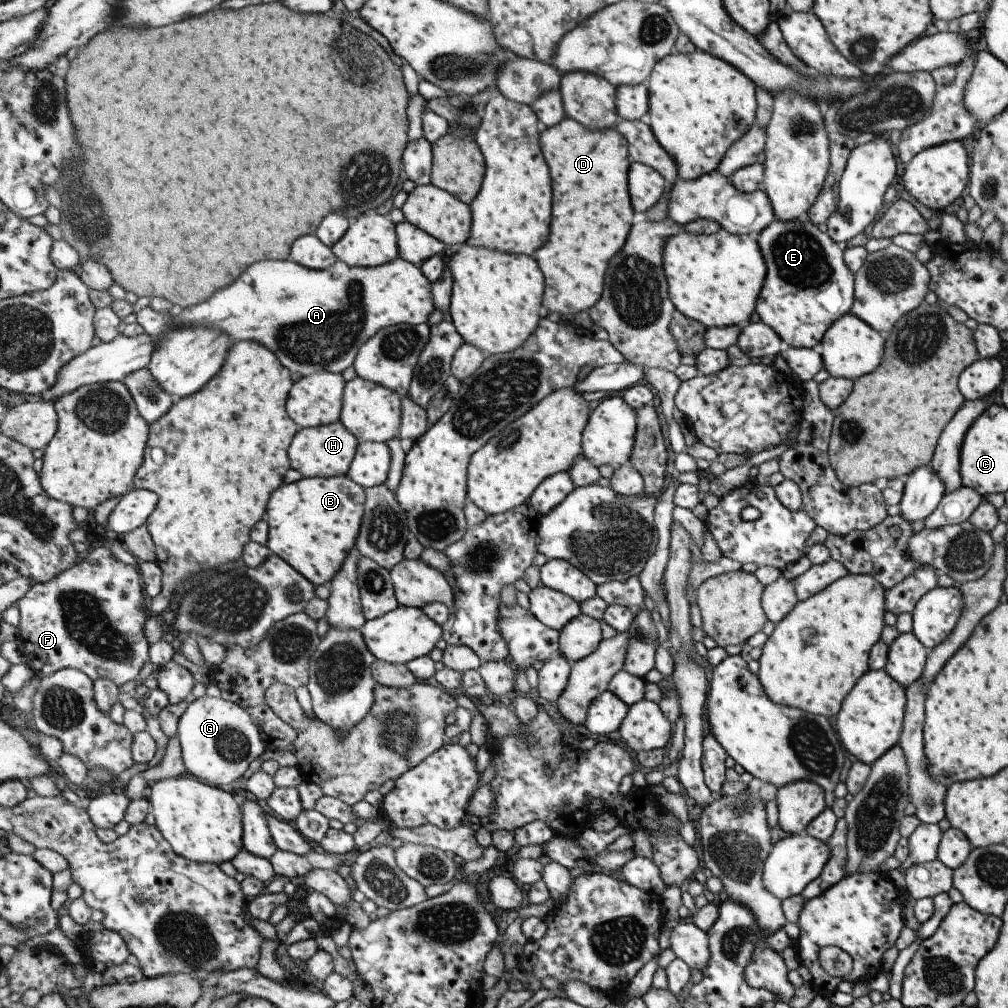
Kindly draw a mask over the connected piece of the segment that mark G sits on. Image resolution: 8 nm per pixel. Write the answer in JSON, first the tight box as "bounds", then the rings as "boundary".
{"bounds":[178,695,268,788],"boundary":[[[204,695],[190,703],[181,717],[178,735],[182,742],[182,753],[188,773],[212,787],[228,788],[231,782],[241,779],[241,776],[249,770],[249,766],[268,750],[263,732],[253,722],[248,711],[239,703],[225,700],[222,696]]]}

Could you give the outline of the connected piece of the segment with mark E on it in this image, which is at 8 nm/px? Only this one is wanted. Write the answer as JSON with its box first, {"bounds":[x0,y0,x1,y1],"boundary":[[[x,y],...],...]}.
{"bounds":[755,216,854,349],"boundary":[[[801,216],[794,221],[781,222],[777,220],[771,221],[767,228],[763,232],[756,234],[755,239],[757,242],[761,242],[761,254],[765,254],[765,266],[769,266],[769,278],[764,278],[765,290],[761,290],[761,302],[757,302],[757,316],[759,320],[769,326],[769,328],[777,334],[783,346],[793,347],[794,349],[811,349],[812,346],[819,343],[827,330],[827,327],[838,318],[841,318],[844,314],[850,312],[850,306],[853,302],[854,297],[854,274],[850,273],[850,270],[845,266],[842,259],[842,245],[838,245],[833,242],[833,239],[829,238],[826,232],[820,232],[817,227],[808,219],[807,216]]]}

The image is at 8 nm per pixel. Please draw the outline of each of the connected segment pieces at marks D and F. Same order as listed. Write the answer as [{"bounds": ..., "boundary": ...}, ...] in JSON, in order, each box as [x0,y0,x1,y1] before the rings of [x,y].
[{"bounds":[534,117,639,315],"boundary":[[[570,117],[552,128],[544,128],[541,134],[540,146],[552,174],[554,204],[551,237],[534,257],[544,272],[544,307],[550,312],[573,315],[588,312],[604,297],[605,278],[612,259],[624,249],[632,226],[639,219],[629,191],[633,161],[628,145],[628,139],[617,126],[592,130]]]},{"bounds":[3,543,152,686],"boundary":[[[93,543],[89,551],[82,556],[73,568],[56,576],[52,581],[33,584],[31,590],[28,590],[27,594],[18,603],[15,602],[15,604],[11,605],[4,612],[3,619],[13,626],[20,627],[19,634],[21,636],[21,644],[23,644],[23,652],[25,652],[27,658],[29,658],[26,662],[34,670],[35,674],[45,677],[55,674],[61,669],[72,668],[84,671],[84,673],[88,674],[94,682],[99,679],[111,679],[115,684],[120,686],[121,684],[125,684],[125,682],[137,680],[141,668],[143,668],[147,662],[152,662],[150,657],[151,645],[149,644],[149,640],[147,640],[145,632],[147,618],[151,617],[150,612],[146,608],[149,602],[150,600],[147,598],[147,594],[144,590],[143,575],[140,573],[140,570],[137,570],[135,565],[130,565],[120,558],[117,558],[109,547]]]}]

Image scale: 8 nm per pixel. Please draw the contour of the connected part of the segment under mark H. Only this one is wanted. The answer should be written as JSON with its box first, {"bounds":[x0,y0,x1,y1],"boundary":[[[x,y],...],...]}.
{"bounds":[289,420,361,477],"boundary":[[[341,420],[318,427],[301,428],[289,449],[292,468],[304,477],[338,477],[347,475],[361,442]]]}

